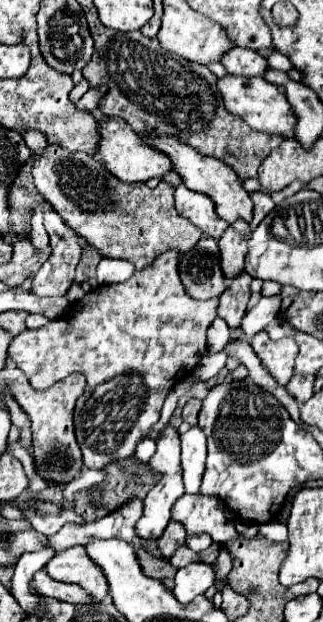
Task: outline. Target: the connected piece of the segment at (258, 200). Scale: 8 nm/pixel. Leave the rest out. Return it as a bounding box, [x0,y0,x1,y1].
[250,191,274,227]

